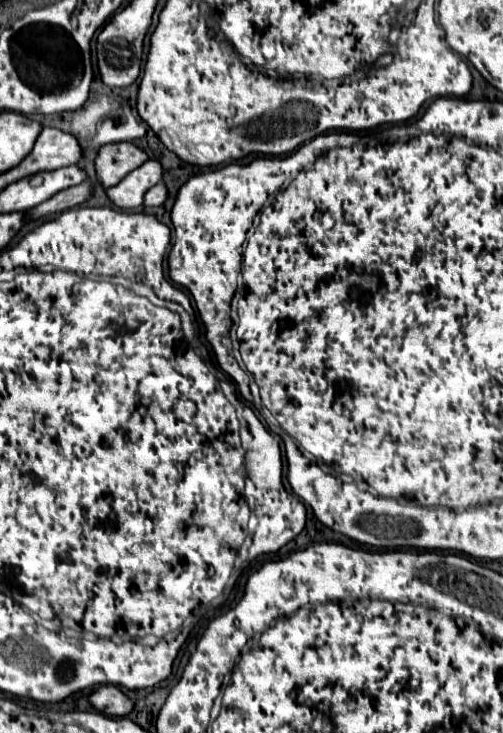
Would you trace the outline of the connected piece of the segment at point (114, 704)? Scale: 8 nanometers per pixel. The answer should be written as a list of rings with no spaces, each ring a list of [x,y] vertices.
[[[99,686],[89,694],[91,706],[107,716],[127,716],[133,708],[133,702],[119,690],[111,686]]]

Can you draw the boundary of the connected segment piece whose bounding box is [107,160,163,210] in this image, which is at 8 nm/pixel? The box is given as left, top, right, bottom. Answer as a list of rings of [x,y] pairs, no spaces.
[[[147,160],[133,172],[129,172],[117,186],[107,190],[109,200],[121,210],[133,210],[143,204],[147,188],[155,186],[161,180],[163,168],[157,160]]]

